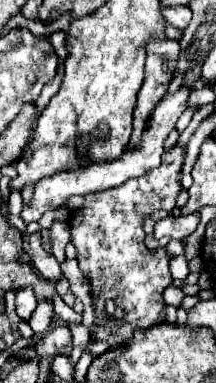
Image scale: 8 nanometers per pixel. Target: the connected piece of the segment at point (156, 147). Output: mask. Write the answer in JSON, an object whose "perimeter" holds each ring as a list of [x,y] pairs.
{"perimeter":[[[184,84],[176,94],[166,94],[160,100],[160,104],[154,108],[152,116],[146,122],[146,130],[142,132],[142,140],[140,140],[142,144],[138,148],[126,150],[118,160],[112,160],[110,164],[90,164],[86,168],[74,168],[70,172],[58,172],[54,176],[46,176],[46,180],[40,180],[36,184],[32,202],[28,206],[24,206],[24,210],[22,210],[20,216],[26,222],[36,222],[36,220],[40,220],[40,216],[44,212],[62,208],[68,202],[70,196],[90,194],[90,192],[102,192],[102,190],[108,190],[108,188],[116,188],[116,186],[124,184],[126,180],[136,178],[136,176],[142,176],[148,170],[156,168],[160,164],[160,158],[162,158],[162,152],[164,152],[164,148],[162,148],[164,146],[164,140],[174,130],[180,114],[186,110],[186,100],[188,100],[188,94],[190,94],[192,88],[196,88],[196,84]]]}

